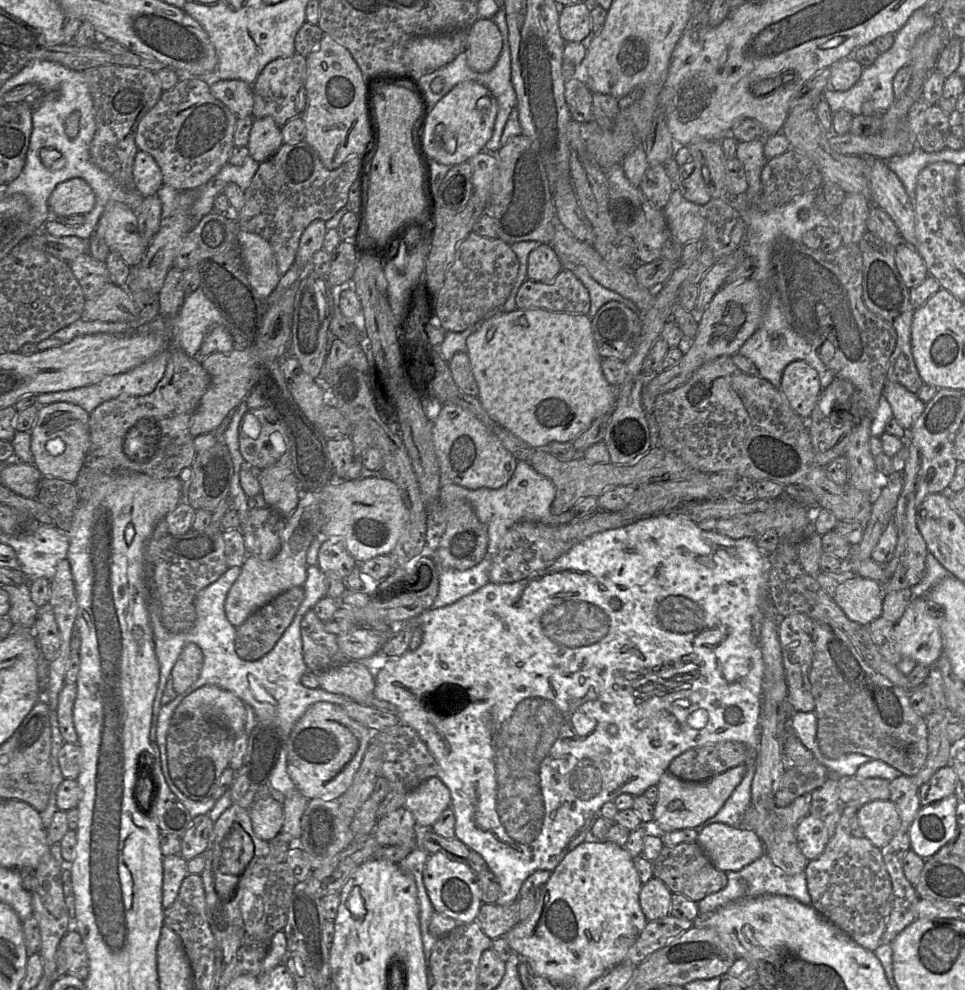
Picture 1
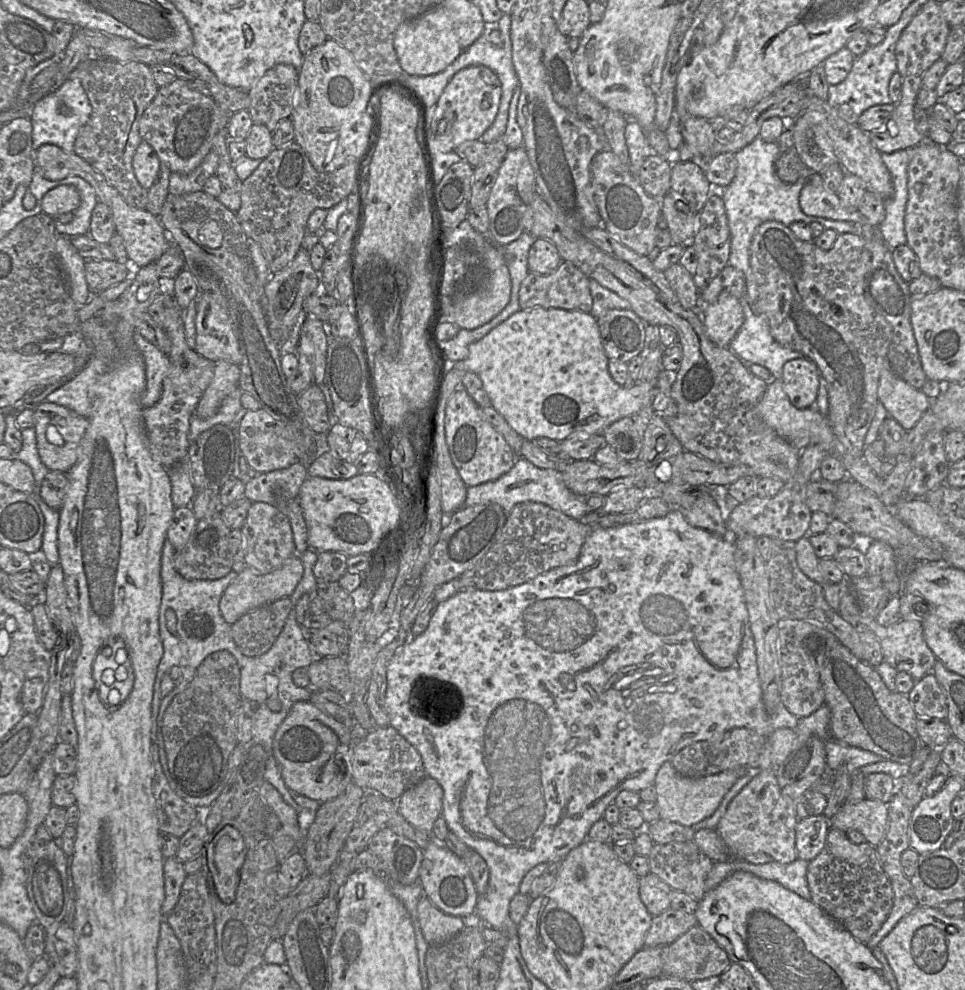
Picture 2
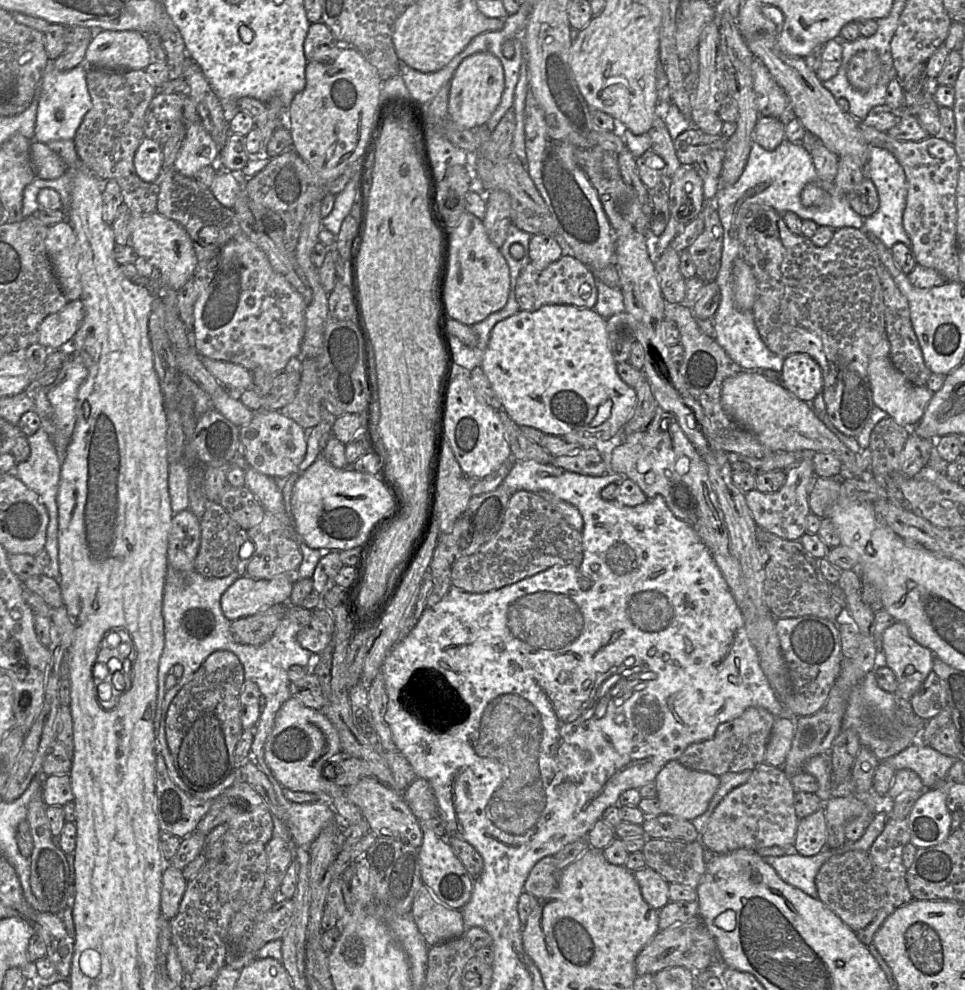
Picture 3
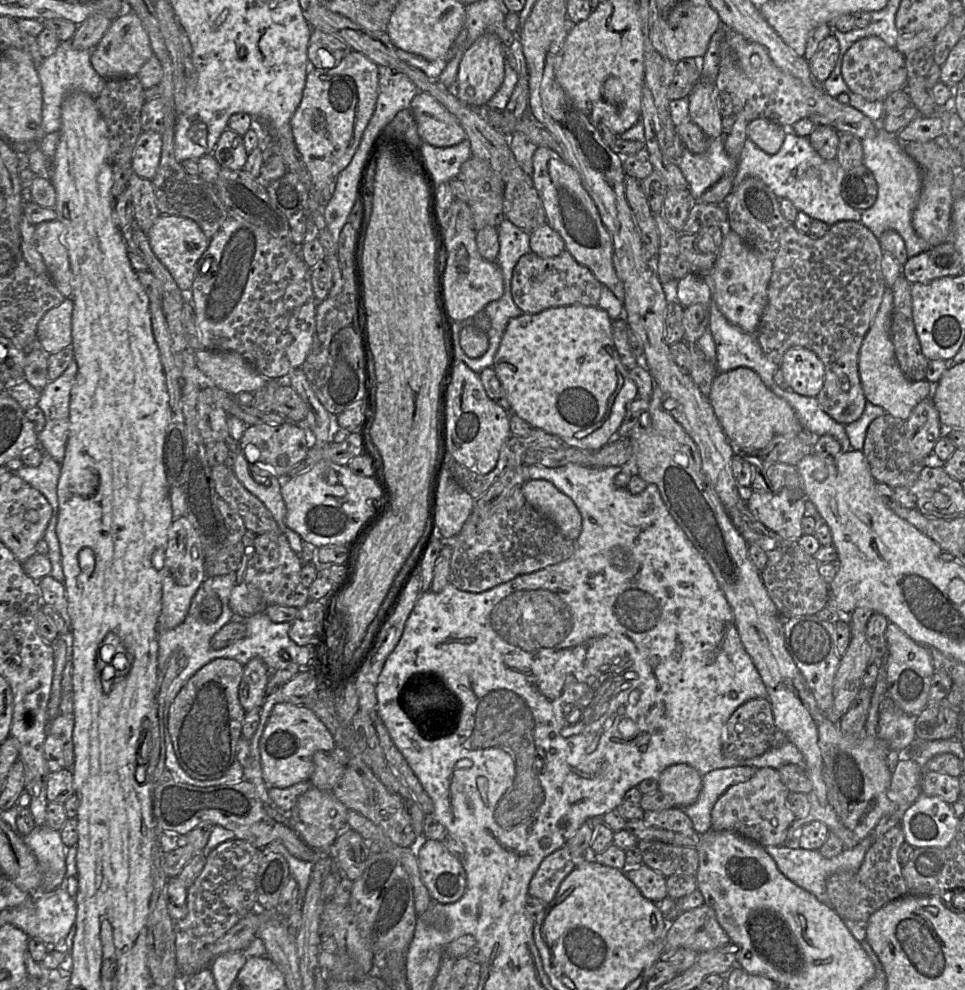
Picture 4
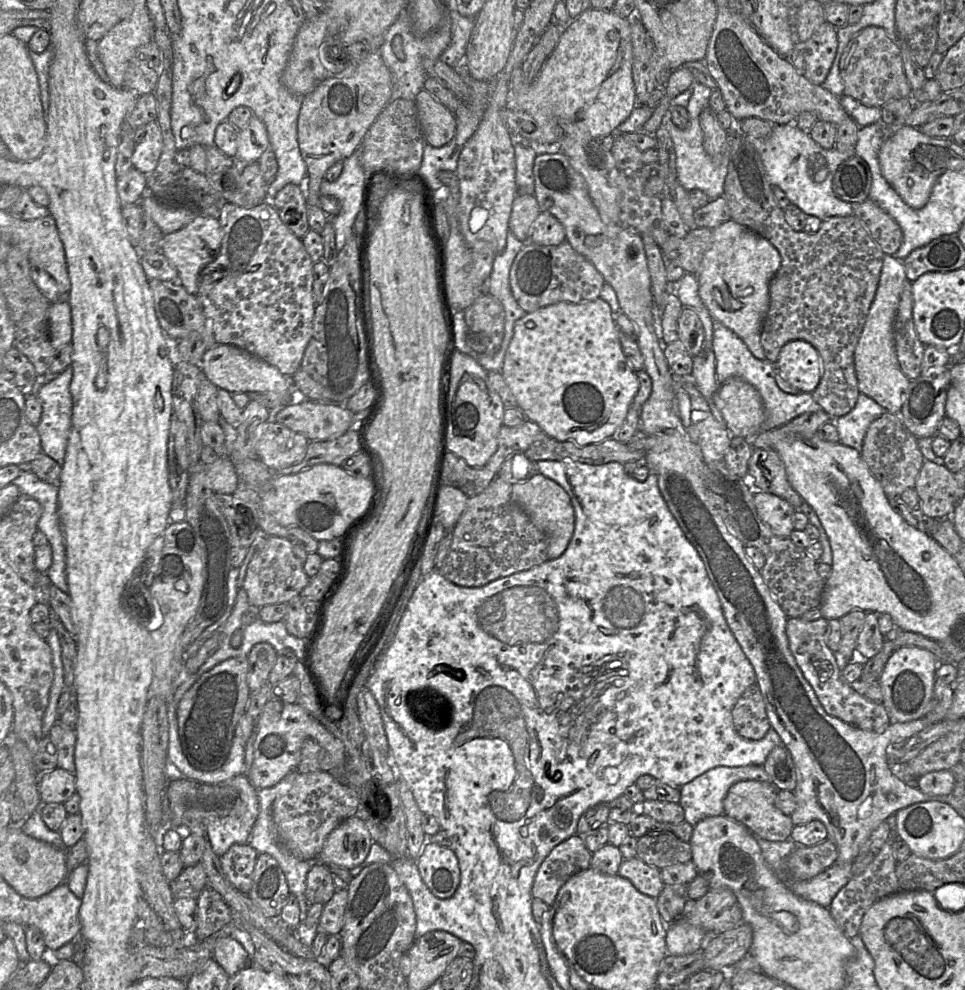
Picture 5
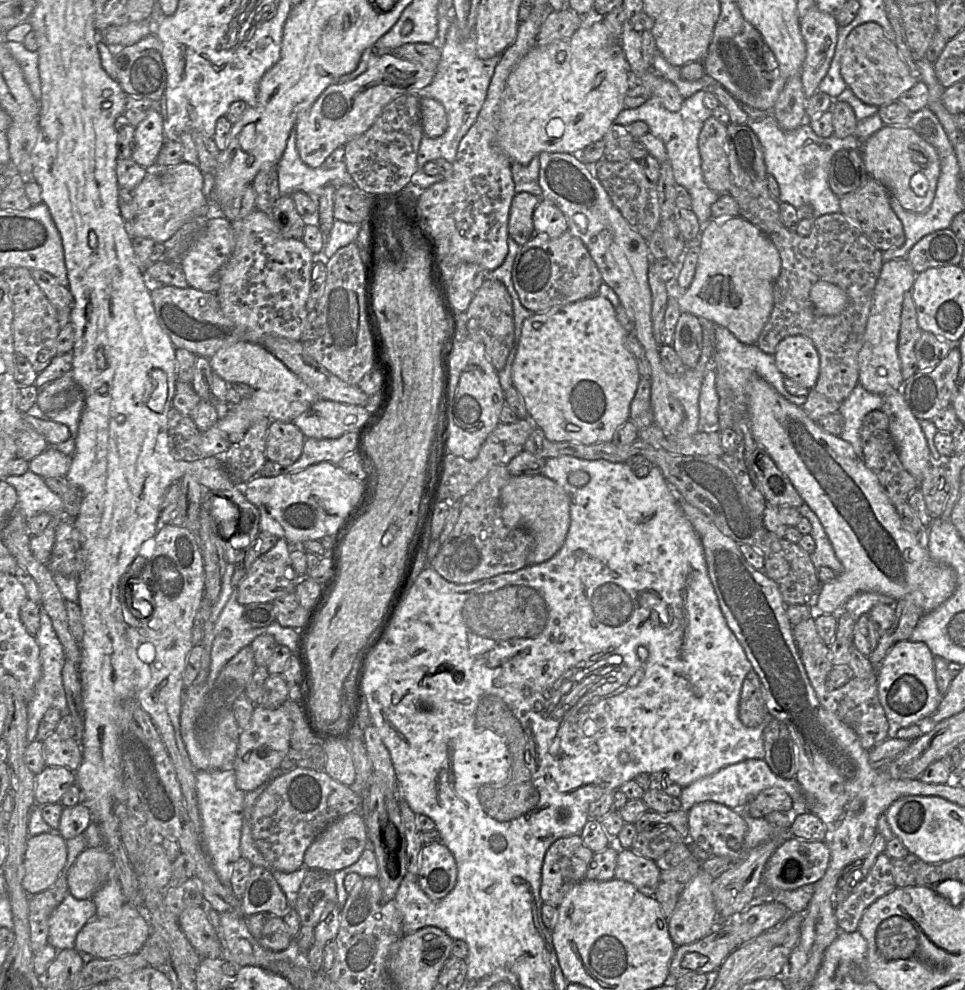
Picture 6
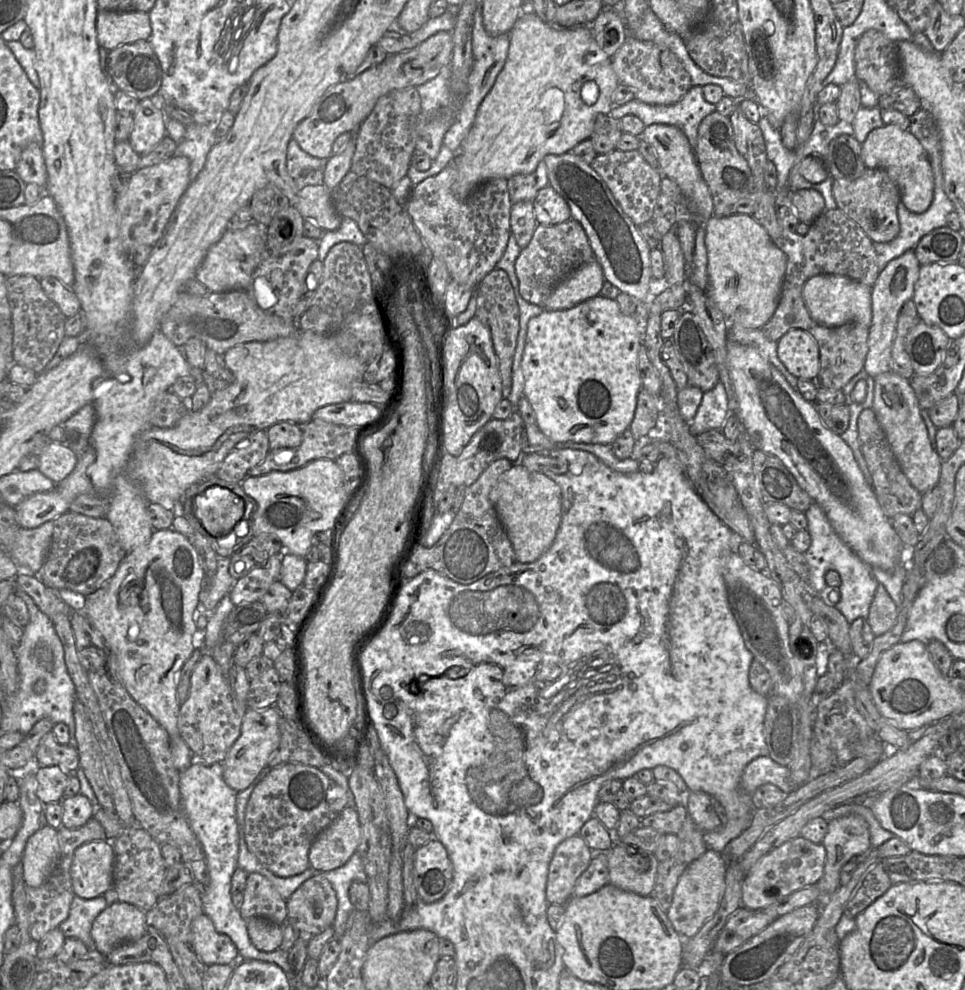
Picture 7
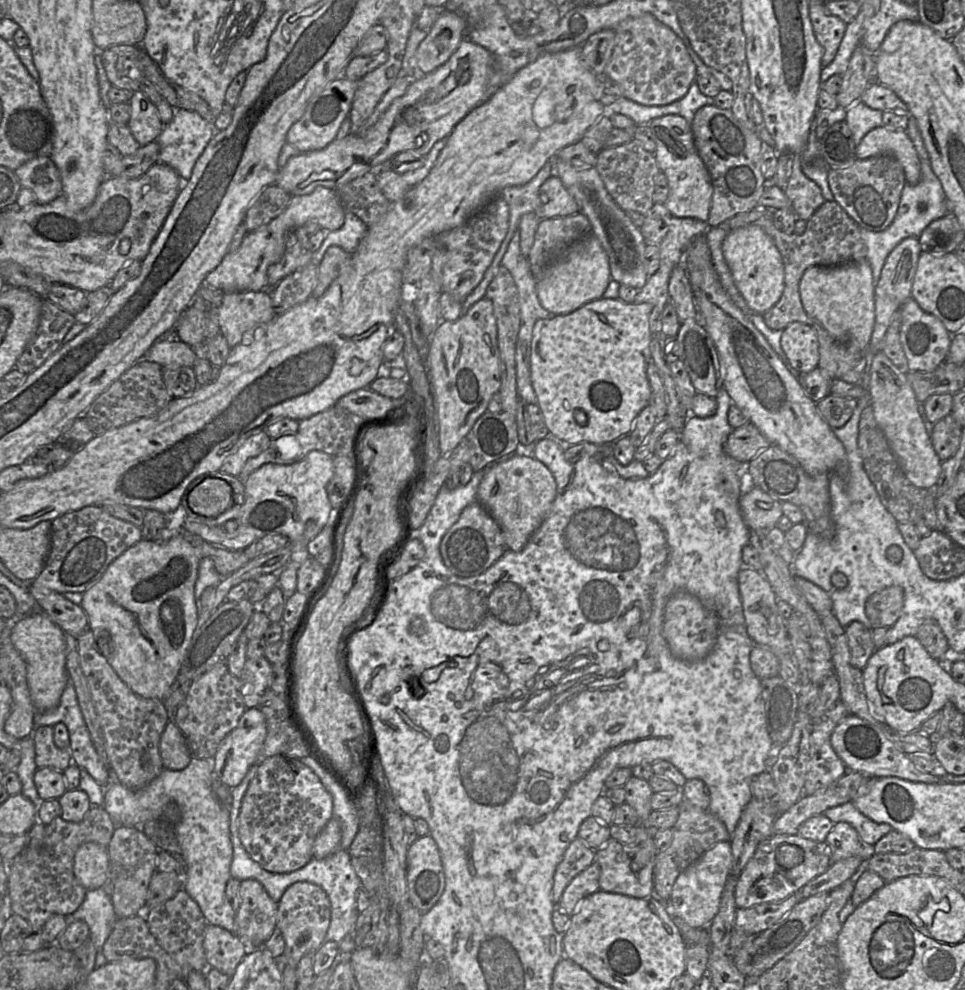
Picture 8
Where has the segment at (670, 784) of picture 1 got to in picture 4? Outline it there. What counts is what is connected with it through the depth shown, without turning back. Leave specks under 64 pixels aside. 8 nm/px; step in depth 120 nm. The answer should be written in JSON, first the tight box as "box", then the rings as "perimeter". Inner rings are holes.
{"box":[657,764,702,808],"perimeter":[[[674,764],[661,772],[657,781],[658,790],[670,797],[675,807],[685,808],[697,800],[702,777],[688,764]]]}

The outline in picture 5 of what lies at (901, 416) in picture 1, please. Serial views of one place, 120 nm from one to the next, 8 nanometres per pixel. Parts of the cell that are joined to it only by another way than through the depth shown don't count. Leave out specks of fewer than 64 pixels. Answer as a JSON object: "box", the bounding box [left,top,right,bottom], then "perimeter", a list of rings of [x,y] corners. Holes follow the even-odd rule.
{"box":[854,255,910,414],"perimeter":[[[884,255],[877,291],[854,353],[859,391],[895,414],[900,413],[910,384],[910,379],[900,368],[894,340],[894,323],[906,279],[903,260]]]}

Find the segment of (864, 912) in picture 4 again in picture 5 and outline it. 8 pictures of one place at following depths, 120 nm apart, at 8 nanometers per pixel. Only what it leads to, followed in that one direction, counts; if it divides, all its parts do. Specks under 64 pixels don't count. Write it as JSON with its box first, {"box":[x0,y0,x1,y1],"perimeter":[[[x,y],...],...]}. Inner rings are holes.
{"box":[829,835,900,938],"perimeter":[[[896,835],[892,837],[880,849],[867,868],[859,875],[852,876],[847,884],[843,886],[833,898],[829,911],[848,938],[859,935],[860,925],[865,912],[877,901],[900,891],[896,875],[898,861],[893,851],[893,842]]]}

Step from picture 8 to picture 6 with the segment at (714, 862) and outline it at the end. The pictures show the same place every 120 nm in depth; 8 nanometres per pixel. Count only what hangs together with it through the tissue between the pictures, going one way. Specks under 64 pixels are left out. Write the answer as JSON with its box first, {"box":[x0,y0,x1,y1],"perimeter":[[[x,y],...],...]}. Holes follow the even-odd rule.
{"box":[669,869,719,946],"perimeter":[[[701,869],[679,896],[669,919],[669,934],[676,946],[697,942],[719,925],[711,891],[714,880]]]}

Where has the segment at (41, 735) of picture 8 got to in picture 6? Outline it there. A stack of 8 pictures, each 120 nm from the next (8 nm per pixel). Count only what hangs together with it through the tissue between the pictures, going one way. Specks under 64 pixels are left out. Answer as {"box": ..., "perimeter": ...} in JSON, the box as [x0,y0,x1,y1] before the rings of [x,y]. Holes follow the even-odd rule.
{"box":[43,731,82,773],"perimeter":[[[56,731],[43,741],[46,766],[60,766],[76,773],[82,762],[81,746],[77,739],[66,739]]]}

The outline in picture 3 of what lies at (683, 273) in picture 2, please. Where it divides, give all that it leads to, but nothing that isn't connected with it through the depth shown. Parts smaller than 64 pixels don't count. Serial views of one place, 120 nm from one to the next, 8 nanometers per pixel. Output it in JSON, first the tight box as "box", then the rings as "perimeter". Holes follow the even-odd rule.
{"box":[654,246,686,303],"perimeter":[[[668,246],[654,263],[664,299],[671,303],[685,300],[686,279],[679,270],[680,253]]]}

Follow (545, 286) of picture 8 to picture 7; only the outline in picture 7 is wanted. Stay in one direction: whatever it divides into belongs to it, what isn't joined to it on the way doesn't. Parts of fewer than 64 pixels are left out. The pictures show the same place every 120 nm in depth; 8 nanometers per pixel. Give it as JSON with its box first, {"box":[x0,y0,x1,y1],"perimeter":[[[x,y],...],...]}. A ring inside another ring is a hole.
{"box":[544,259,605,310],"perimeter":[[[596,259],[580,266],[560,281],[544,303],[545,310],[569,309],[600,295],[605,282]]]}

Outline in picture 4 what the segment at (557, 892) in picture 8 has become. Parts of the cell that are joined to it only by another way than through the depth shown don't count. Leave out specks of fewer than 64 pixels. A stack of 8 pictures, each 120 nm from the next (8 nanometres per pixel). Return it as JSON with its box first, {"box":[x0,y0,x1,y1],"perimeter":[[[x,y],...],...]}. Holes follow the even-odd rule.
{"box":[529,844,588,904],"perimeter":[[[564,844],[542,860],[529,883],[529,895],[549,904],[565,877],[587,858],[588,855],[573,855]]]}

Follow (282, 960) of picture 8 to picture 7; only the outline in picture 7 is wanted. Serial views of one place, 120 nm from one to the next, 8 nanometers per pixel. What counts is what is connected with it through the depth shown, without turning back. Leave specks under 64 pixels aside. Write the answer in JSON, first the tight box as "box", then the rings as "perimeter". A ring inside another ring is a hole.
{"box":[286,875,337,936],"perimeter":[[[315,875],[303,882],[286,900],[287,921],[295,931],[316,936],[333,925],[337,905],[331,883],[324,876]]]}

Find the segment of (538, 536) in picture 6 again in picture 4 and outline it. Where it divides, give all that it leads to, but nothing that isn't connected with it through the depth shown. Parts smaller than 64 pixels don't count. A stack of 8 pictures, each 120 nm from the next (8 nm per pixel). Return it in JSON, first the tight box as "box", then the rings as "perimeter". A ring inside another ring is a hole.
{"box":[520,479,582,541],"perimeter":[[[529,479],[520,487],[533,507],[550,518],[567,538],[576,541],[582,530],[582,516],[569,496],[544,479]]]}

